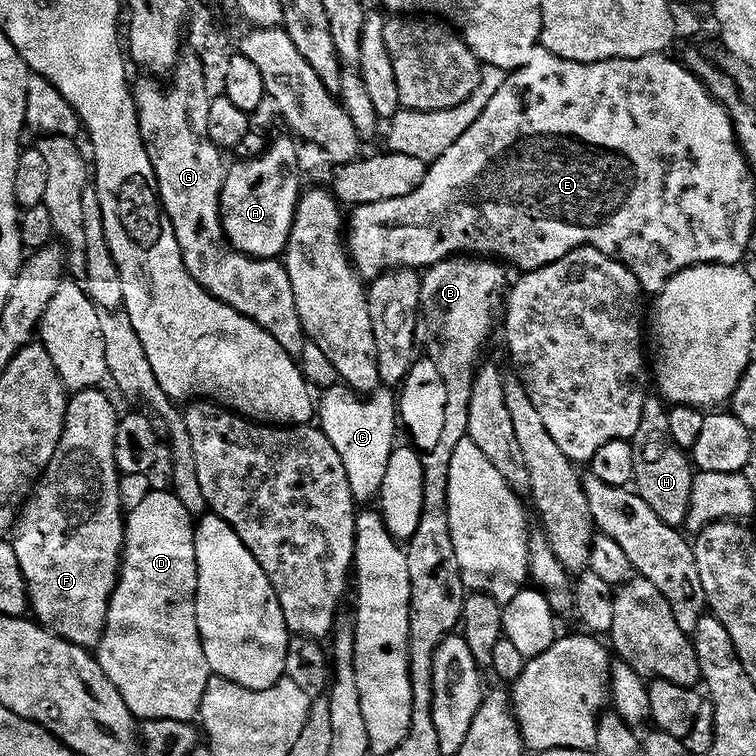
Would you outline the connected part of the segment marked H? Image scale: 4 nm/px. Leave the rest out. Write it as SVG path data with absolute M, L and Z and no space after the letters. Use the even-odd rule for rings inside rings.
M649 395L642 410L642 426L638 426L638 434L631 441L634 450L634 491L643 498L646 506L658 514L658 518L666 526L680 530L687 525L690 514L690 498L692 497L692 481L694 464L689 453L674 442L674 434L670 434L670 418L665 401L659 395Z

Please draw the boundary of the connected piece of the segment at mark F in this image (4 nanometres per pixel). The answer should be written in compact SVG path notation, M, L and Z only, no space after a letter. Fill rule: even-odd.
M89 390L87 392L77 392L68 401L68 417L64 423L64 433L60 439L58 450L50 462L50 466L44 471L44 476L36 485L32 495L28 498L28 503L20 509L20 519L16 521L14 535L10 543L14 554L18 558L18 566L24 575L24 584L28 588L28 602L30 612L43 628L60 636L64 640L69 640L72 644L77 644L89 650L95 649L104 636L104 627L108 621L108 611L112 595L116 589L116 584L120 580L120 570L122 567L122 557L124 554L124 530L126 527L126 516L120 507L120 471L116 468L114 450L116 449L116 425L118 415L116 408L108 401L108 396L104 390Z

